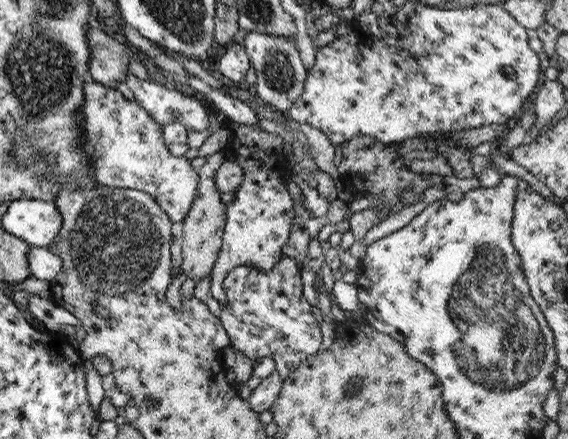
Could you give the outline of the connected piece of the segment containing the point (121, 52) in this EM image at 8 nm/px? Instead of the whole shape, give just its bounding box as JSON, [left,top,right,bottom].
[86,20,139,88]

